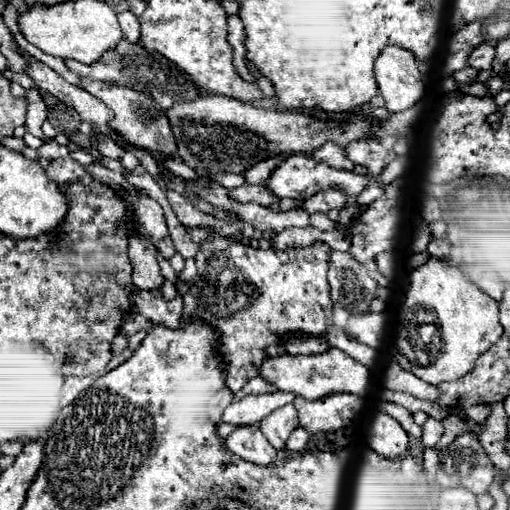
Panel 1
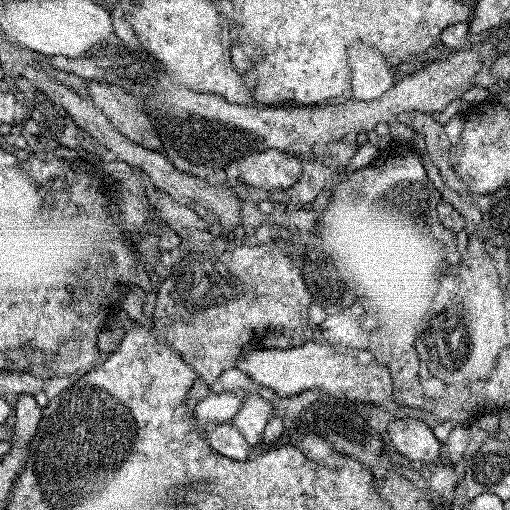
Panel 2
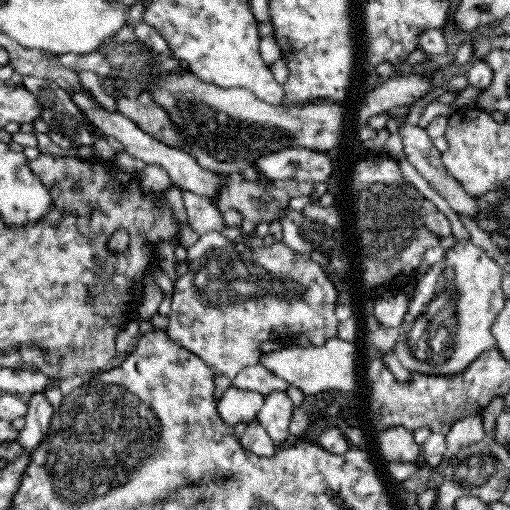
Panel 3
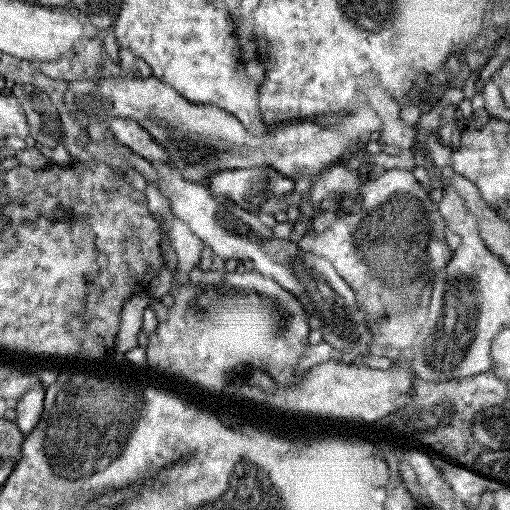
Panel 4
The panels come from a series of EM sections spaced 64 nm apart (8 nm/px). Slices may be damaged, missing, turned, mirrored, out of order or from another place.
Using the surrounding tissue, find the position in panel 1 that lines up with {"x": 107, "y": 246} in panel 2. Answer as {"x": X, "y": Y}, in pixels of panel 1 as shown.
{"x": 127, "y": 251}

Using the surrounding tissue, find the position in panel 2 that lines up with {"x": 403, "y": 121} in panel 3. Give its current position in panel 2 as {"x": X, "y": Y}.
{"x": 427, "y": 118}

